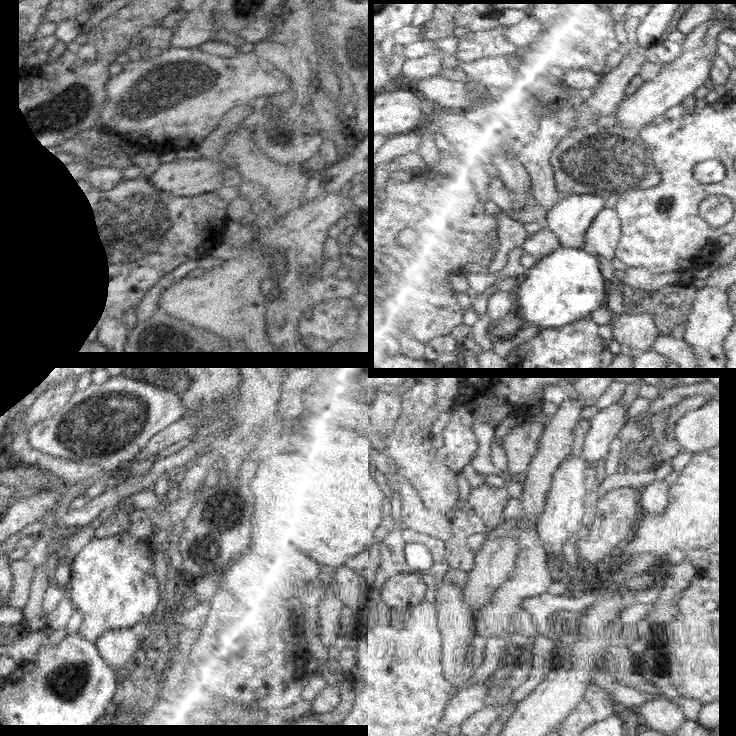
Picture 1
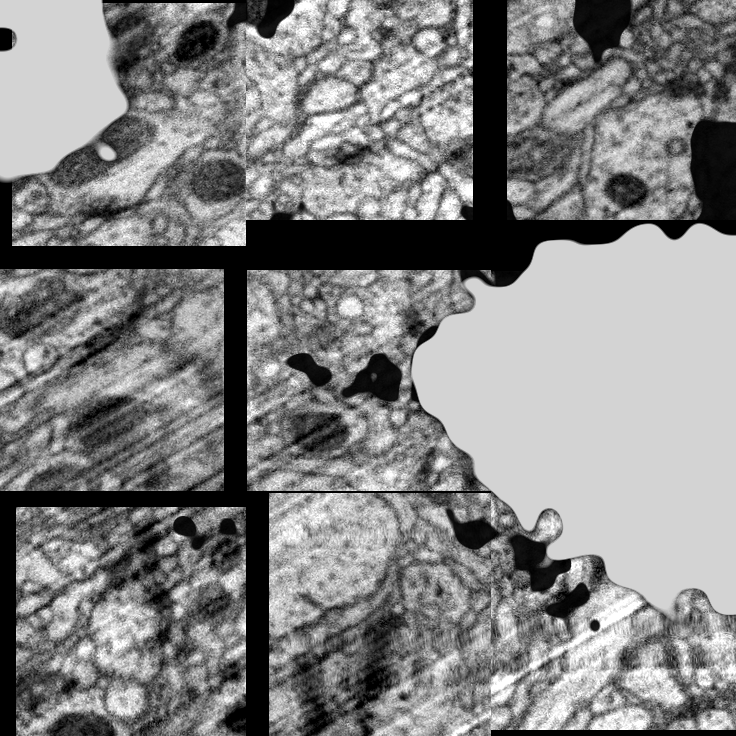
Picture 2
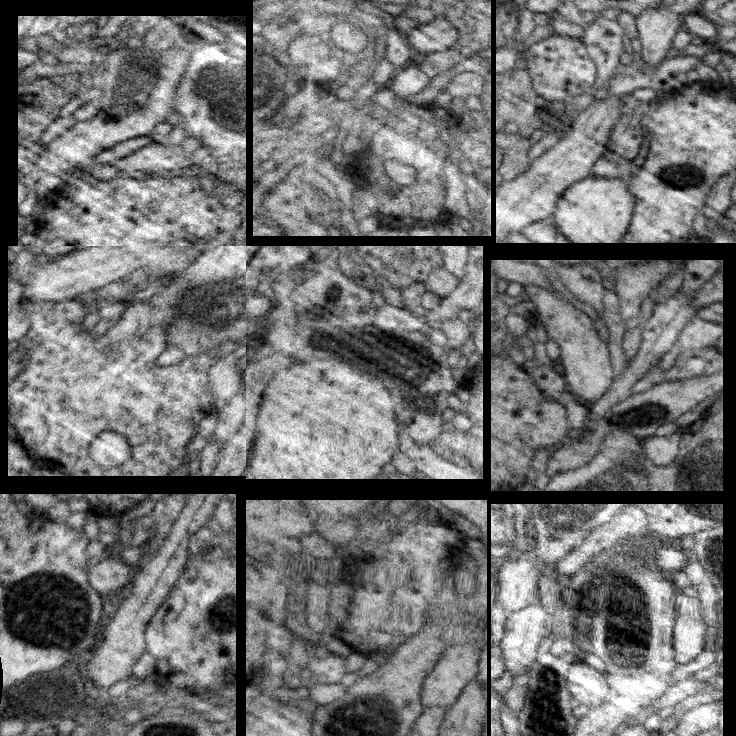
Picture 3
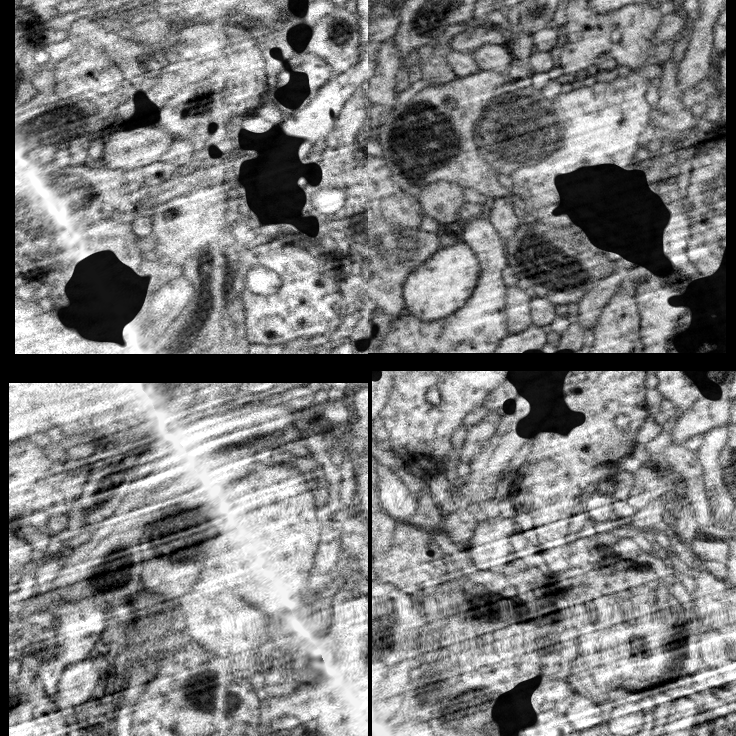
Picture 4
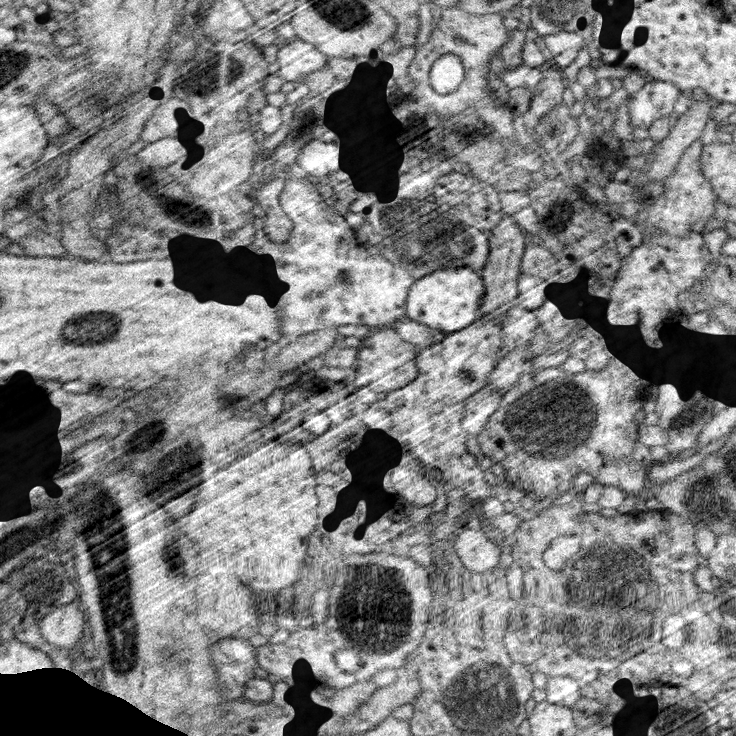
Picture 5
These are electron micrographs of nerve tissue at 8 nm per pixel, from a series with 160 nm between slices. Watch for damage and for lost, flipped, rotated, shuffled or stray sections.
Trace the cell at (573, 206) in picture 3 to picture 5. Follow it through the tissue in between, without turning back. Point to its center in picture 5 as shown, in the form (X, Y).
(449, 300)

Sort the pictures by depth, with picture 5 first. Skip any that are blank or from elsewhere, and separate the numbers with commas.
5, 4, 1, 2, 3

